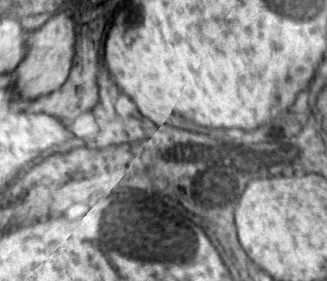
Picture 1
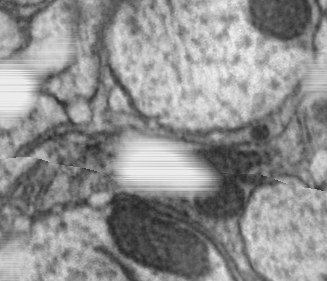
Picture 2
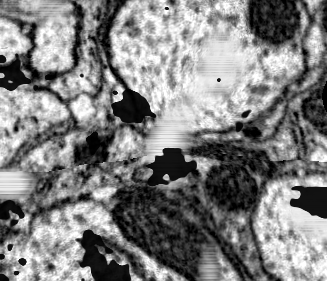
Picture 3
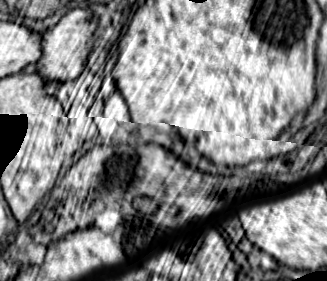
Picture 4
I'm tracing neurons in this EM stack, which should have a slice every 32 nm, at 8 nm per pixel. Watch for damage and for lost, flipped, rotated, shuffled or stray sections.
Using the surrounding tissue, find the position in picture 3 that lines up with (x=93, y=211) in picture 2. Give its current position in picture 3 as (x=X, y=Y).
(x=95, y=205)

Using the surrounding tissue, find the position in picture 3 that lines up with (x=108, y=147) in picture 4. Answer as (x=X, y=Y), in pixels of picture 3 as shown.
(x=84, y=130)

